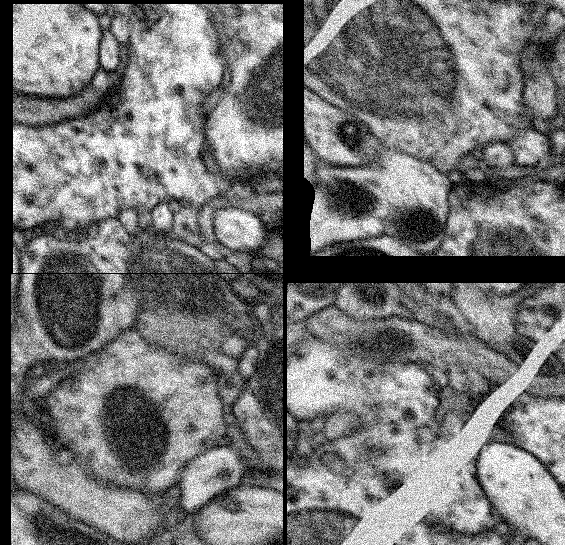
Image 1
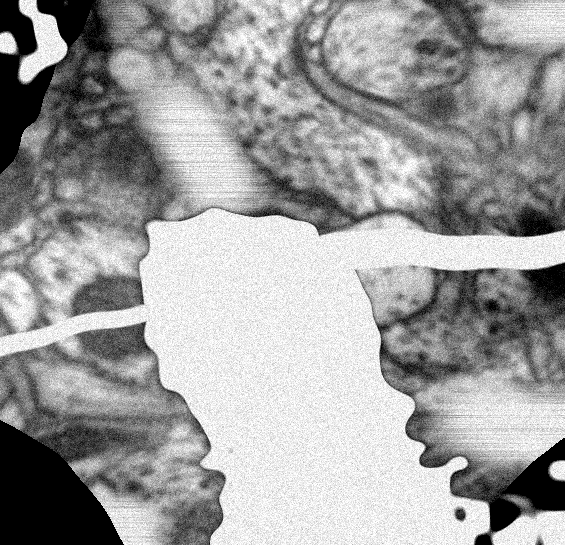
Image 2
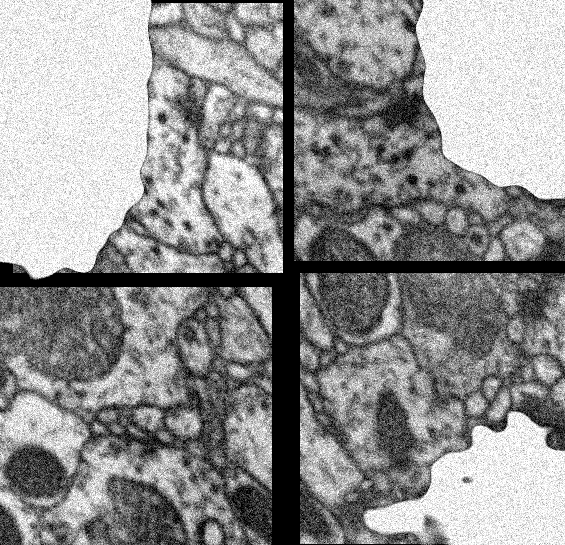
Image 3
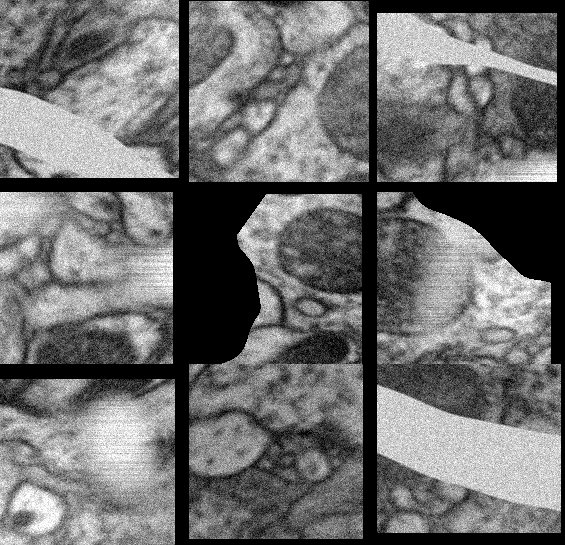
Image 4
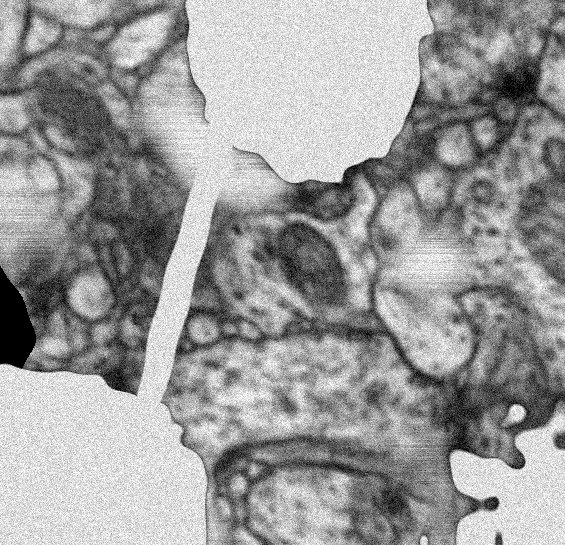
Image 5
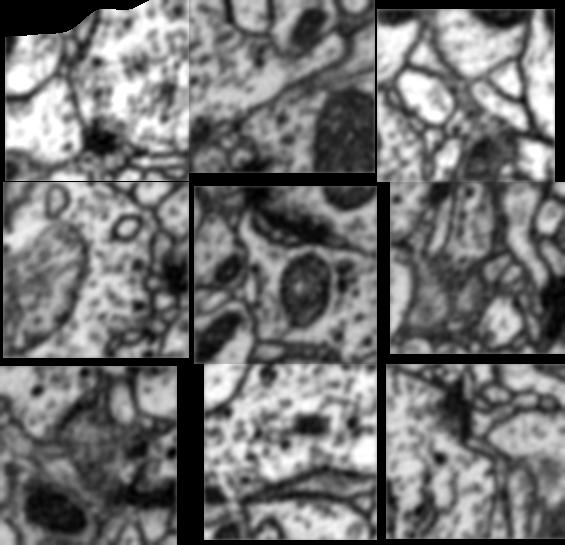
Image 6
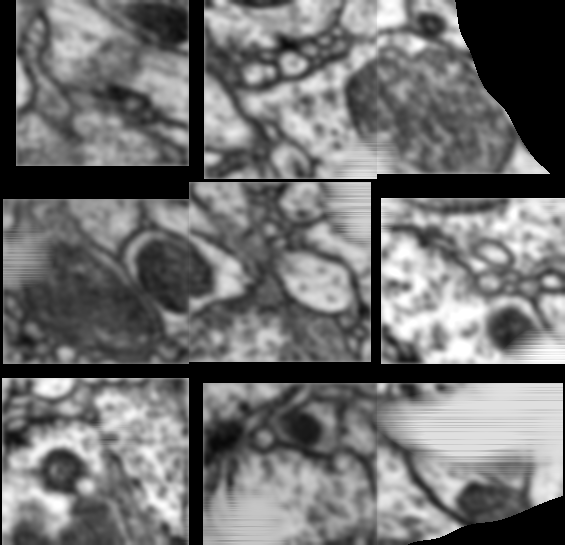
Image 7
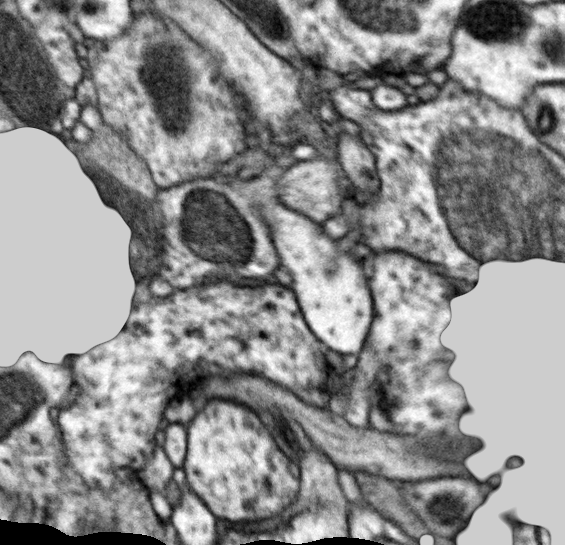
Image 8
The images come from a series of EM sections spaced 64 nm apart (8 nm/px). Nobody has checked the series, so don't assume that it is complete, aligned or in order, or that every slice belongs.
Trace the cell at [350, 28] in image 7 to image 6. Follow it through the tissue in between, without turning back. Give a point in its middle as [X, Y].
[45, 127]

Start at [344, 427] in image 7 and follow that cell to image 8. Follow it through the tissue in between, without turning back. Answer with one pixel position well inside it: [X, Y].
[319, 478]

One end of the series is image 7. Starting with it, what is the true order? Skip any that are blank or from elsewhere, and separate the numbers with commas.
7, 4, 3, 8, 1, 2, 5, 6

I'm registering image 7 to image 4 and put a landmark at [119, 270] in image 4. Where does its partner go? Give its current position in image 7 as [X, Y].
[249, 223]

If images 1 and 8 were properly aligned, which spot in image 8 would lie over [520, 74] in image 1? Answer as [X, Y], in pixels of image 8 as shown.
[379, 175]

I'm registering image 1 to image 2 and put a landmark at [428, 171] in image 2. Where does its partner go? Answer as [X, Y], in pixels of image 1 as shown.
[520, 404]

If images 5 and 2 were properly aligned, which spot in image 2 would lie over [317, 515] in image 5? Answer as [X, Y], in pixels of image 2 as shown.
[382, 49]

